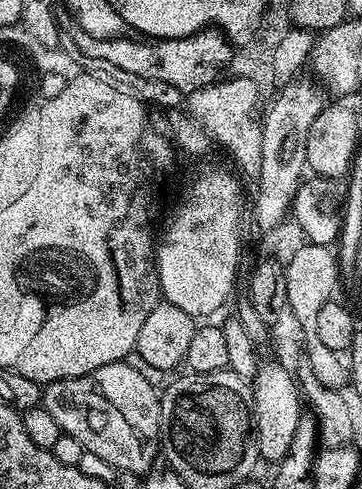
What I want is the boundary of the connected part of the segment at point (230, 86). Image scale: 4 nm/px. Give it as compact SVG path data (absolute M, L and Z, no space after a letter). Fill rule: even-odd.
M247 76L220 79L206 88L188 93L185 106L188 114L203 125L210 137L235 156L238 166L236 169L244 177L247 175L253 180L259 176L262 158L263 101L261 102L261 90L253 79Z

